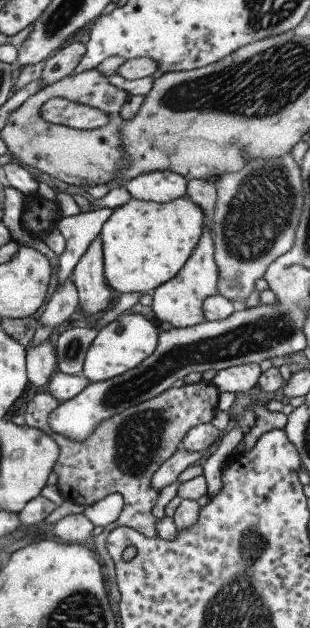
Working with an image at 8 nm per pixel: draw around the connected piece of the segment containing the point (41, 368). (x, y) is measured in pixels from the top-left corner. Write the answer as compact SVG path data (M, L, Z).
M50 340L35 346L27 345L25 354L26 378L31 385L47 385L52 373L56 371L54 345Z

